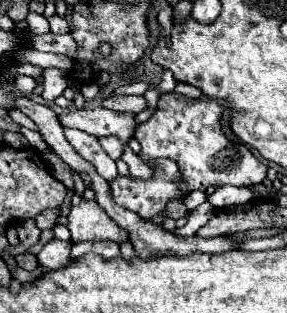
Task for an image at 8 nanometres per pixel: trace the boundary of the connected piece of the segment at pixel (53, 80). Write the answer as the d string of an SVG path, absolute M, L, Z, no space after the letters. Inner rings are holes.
M45 68L43 72L43 78L45 78L45 88L43 88L43 98L47 102L53 102L57 96L63 94L63 90L67 88L67 74L61 72L59 68Z

